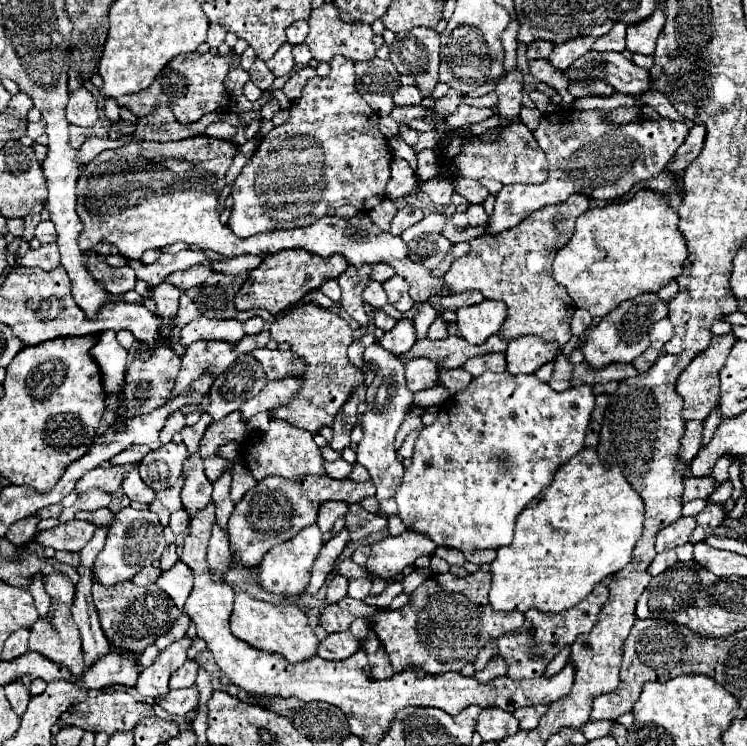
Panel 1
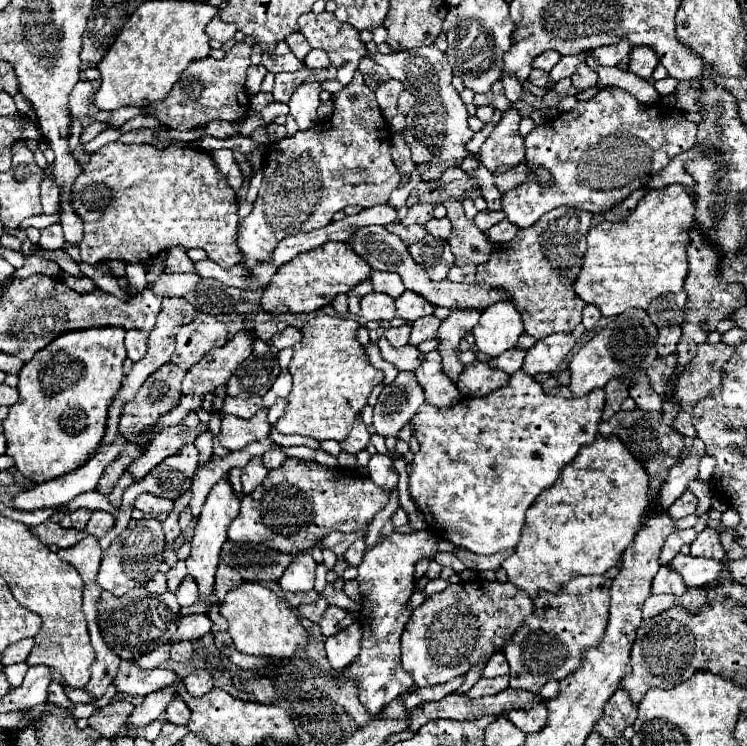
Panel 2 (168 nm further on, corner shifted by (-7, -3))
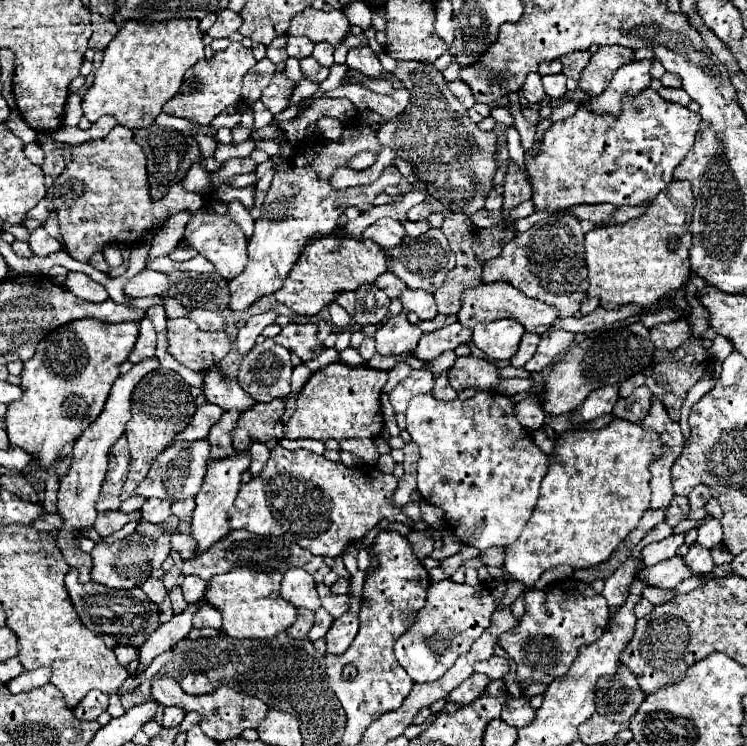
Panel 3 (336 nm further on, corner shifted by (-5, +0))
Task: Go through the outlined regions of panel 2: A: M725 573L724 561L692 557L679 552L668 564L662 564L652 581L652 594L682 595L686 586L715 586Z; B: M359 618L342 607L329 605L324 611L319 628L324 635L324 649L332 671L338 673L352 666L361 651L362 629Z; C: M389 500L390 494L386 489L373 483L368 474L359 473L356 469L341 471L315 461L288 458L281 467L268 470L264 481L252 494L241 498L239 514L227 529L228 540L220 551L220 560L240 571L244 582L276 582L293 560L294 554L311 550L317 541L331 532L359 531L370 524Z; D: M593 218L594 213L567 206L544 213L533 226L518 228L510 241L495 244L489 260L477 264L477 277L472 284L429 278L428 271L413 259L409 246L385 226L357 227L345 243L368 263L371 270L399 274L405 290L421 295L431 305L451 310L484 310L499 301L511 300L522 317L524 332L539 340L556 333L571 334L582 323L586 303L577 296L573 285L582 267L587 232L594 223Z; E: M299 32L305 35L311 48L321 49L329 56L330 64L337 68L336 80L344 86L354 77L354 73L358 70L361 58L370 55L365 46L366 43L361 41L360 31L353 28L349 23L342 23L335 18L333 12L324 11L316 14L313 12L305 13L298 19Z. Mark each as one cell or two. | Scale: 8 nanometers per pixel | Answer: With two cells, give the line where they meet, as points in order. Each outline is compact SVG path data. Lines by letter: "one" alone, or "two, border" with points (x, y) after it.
A: two, border (668, 564), (680, 574), (682, 581), (686, 585)
B: two, border (357, 623), (346, 626), (325, 639)
C: two, border (228, 540), (260, 543), (279, 552), (293, 554)
D: two, border (475, 282), (483, 281), (494, 289), (503, 292), (510, 299)
E: one

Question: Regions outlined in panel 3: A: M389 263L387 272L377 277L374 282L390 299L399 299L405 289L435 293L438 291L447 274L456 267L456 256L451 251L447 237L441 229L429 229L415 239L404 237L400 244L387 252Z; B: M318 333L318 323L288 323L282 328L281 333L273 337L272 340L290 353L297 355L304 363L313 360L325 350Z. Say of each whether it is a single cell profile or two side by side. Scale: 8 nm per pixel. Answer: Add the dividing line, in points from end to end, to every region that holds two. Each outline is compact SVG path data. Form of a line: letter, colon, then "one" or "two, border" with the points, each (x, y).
A: two, border (388, 269), (399, 278), (407, 288)
B: one

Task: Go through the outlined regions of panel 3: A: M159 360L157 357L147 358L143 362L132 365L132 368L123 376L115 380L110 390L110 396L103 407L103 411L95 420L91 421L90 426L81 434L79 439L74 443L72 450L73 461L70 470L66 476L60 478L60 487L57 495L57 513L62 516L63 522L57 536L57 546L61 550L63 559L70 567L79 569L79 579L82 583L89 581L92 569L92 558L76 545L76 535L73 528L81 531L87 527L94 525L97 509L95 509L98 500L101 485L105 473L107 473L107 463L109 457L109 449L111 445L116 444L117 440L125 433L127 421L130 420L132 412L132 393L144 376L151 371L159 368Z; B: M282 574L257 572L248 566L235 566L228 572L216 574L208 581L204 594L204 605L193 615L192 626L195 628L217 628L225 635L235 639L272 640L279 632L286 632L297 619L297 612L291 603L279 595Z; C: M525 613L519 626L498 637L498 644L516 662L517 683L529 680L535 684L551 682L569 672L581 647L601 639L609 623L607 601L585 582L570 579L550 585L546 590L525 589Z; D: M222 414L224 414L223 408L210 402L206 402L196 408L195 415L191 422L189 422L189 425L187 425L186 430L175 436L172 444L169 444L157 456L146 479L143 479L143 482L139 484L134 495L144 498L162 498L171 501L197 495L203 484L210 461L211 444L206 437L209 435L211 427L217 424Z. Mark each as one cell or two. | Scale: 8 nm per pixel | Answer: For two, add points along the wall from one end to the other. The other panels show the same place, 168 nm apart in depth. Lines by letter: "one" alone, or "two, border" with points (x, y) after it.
A: one
B: two, border (205, 602), (208, 602), (219, 612), (221, 629)
C: one
D: two, border (205, 439), (177, 439), (174, 441)

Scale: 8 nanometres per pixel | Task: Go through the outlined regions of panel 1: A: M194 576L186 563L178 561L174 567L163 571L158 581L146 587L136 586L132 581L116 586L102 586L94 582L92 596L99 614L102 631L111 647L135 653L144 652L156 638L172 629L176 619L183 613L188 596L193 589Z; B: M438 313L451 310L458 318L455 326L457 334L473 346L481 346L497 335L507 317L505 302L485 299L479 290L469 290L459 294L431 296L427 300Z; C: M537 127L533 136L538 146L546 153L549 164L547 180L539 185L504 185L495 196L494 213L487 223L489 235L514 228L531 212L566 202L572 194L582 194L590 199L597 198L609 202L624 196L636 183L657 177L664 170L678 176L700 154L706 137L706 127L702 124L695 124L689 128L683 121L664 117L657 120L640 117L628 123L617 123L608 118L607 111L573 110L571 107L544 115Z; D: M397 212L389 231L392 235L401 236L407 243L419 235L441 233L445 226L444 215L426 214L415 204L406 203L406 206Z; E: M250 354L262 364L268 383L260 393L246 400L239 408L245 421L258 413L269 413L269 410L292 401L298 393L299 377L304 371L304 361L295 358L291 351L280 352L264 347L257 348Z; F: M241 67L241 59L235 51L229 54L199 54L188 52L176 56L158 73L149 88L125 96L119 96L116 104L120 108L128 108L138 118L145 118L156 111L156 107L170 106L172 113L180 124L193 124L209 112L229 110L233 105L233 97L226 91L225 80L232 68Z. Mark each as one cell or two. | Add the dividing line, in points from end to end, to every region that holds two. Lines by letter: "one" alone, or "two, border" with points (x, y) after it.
A: two, border (155, 583), (169, 597), (182, 610)
B: two, border (484, 299), (477, 303), (460, 307), (455, 312)
C: two, border (689, 128), (685, 138), (676, 149), (665, 169)
D: two, border (426, 214), (410, 225), (401, 235)
E: two, border (298, 377), (288, 374), (281, 378), (268, 380)
F: one

